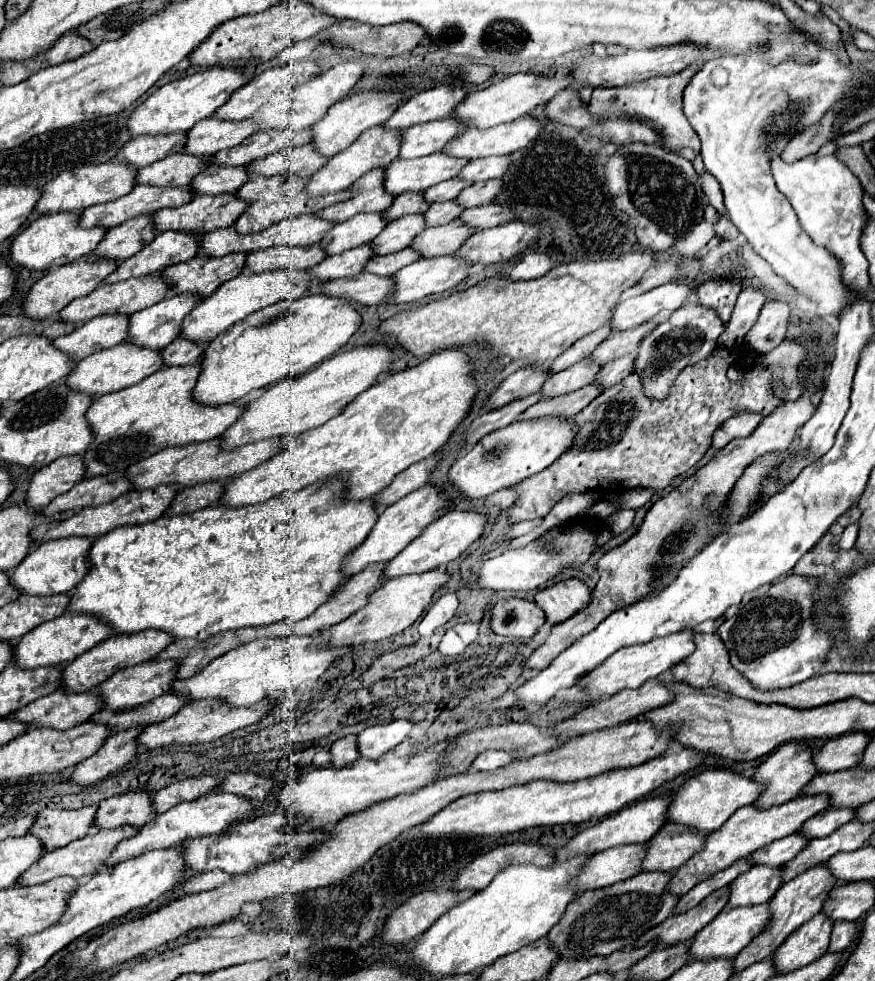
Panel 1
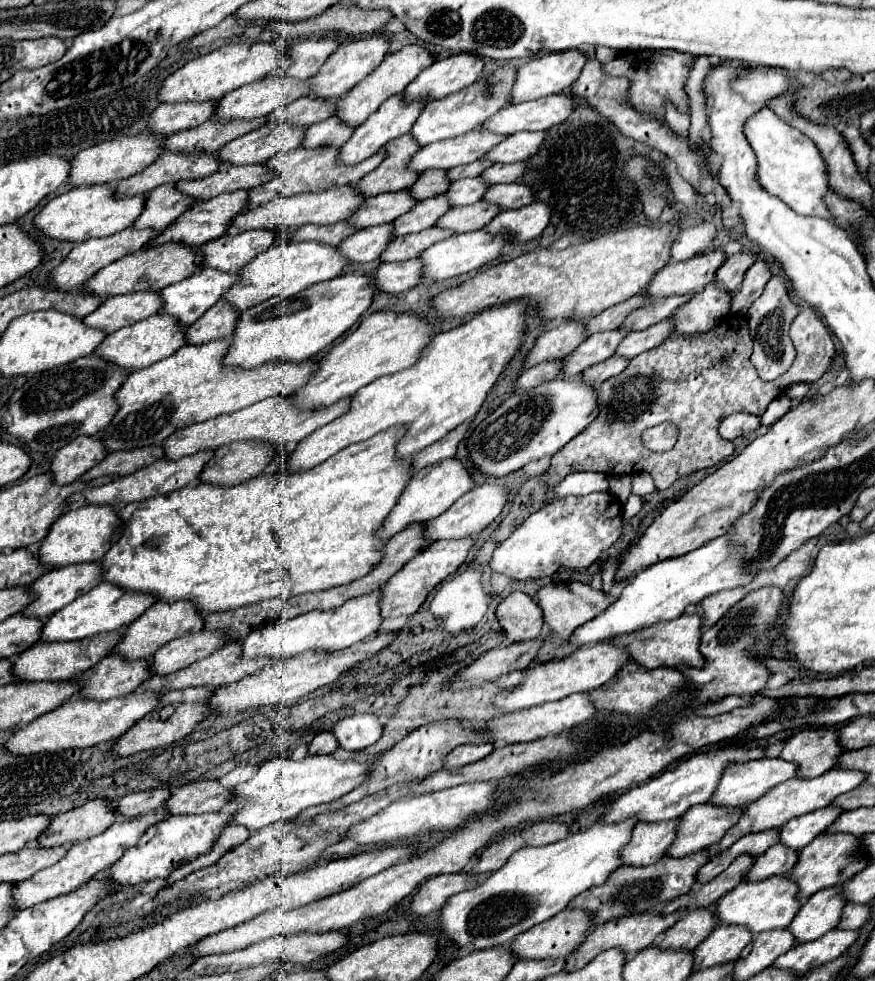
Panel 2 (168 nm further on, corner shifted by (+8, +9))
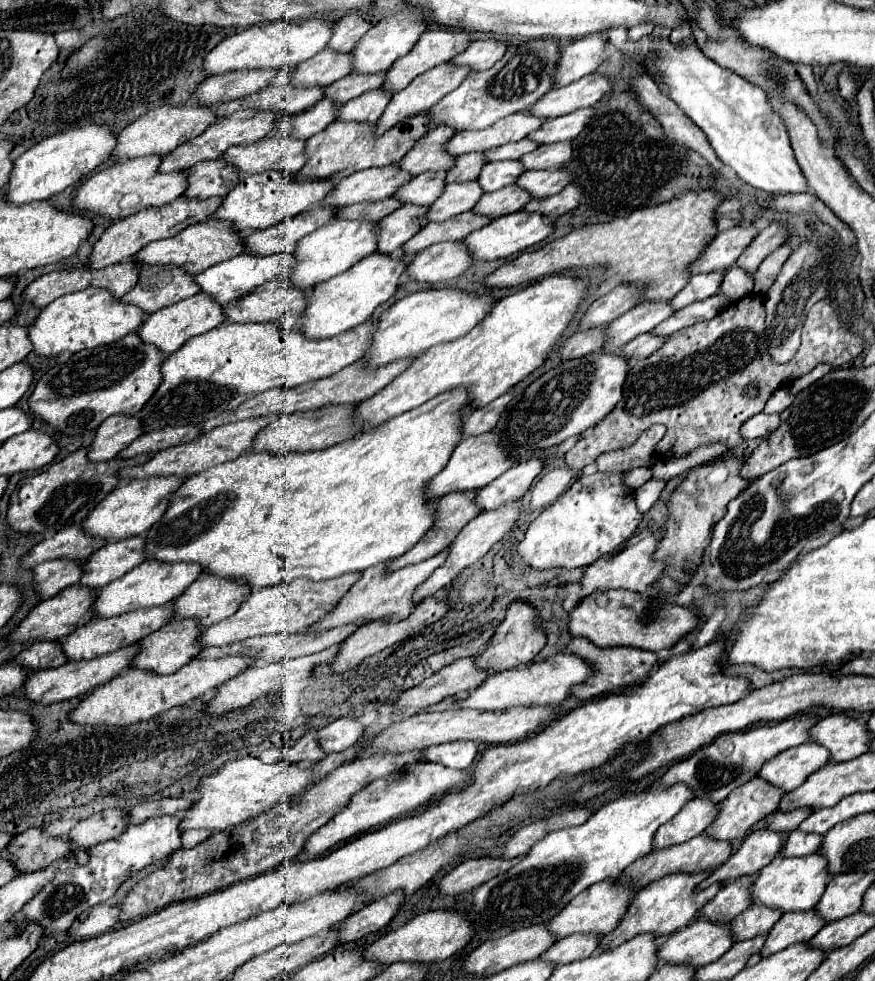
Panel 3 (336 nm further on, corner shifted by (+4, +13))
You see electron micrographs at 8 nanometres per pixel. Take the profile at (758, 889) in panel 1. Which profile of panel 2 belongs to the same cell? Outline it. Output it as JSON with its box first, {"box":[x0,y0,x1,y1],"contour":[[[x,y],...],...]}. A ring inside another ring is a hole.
{"box":[746,844,798,880],"contour":[[[774,844],[768,848],[768,852],[760,854],[754,860],[752,870],[746,874],[746,880],[766,880],[774,874],[784,874],[788,872],[798,860],[798,852],[784,846],[784,844]]]}

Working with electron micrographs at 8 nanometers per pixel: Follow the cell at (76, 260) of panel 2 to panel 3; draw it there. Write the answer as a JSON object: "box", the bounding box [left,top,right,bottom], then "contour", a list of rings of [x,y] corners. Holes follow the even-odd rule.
{"box":[88,198,222,268],"contour":[[[176,198],[174,202],[170,204],[164,204],[160,208],[146,208],[146,210],[140,210],[138,214],[126,218],[126,220],[120,220],[116,224],[112,224],[102,236],[100,240],[94,244],[94,250],[88,258],[88,264],[90,268],[106,268],[106,266],[112,266],[112,264],[118,264],[118,262],[126,262],[130,260],[140,248],[144,248],[146,244],[154,242],[154,240],[164,240],[164,238],[172,238],[176,236],[180,230],[188,228],[190,224],[196,224],[196,222],[204,222],[212,216],[212,212],[220,206],[220,200],[222,198],[208,198],[208,200],[188,200],[188,198]]]}

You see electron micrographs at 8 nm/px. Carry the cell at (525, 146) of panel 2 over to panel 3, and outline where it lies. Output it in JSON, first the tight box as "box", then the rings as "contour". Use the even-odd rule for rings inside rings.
{"box":[528,108,592,144],"contour":[[[582,108],[568,116],[550,118],[536,132],[530,132],[528,140],[534,140],[536,144],[552,144],[552,142],[572,140],[578,136],[578,132],[582,132],[584,124],[588,122],[588,116],[592,116],[592,110]]]}

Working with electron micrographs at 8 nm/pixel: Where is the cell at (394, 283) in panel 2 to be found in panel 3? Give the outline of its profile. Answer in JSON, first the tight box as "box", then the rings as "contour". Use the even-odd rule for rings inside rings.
{"box":[404,242,472,282],"contour":[[[440,242],[416,254],[404,270],[404,276],[418,282],[444,282],[460,276],[472,266],[468,252],[460,242]]]}

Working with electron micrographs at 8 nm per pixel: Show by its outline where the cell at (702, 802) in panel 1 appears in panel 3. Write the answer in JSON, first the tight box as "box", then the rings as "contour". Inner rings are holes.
{"box":[758,742,830,792],"contour":[[[808,742],[780,752],[780,756],[774,756],[774,760],[766,760],[758,774],[772,786],[788,792],[798,788],[812,772],[822,768],[828,760],[830,752],[824,746]]]}

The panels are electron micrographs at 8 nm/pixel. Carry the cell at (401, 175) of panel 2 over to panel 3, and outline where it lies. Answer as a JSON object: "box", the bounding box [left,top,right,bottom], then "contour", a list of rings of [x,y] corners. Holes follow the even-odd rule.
{"box":[396,128,454,176],"contour":[[[432,128],[428,130],[416,144],[414,148],[400,160],[396,166],[410,176],[418,176],[424,172],[438,172],[438,170],[448,170],[448,164],[452,164],[452,156],[444,156],[440,148],[444,146],[444,140],[448,136],[454,136],[452,128]]]}

